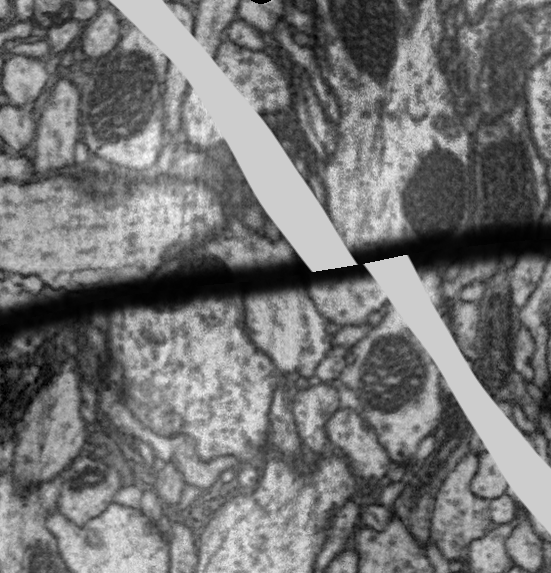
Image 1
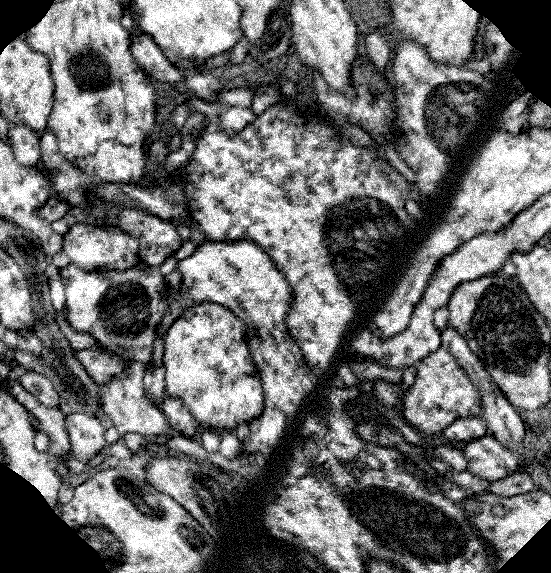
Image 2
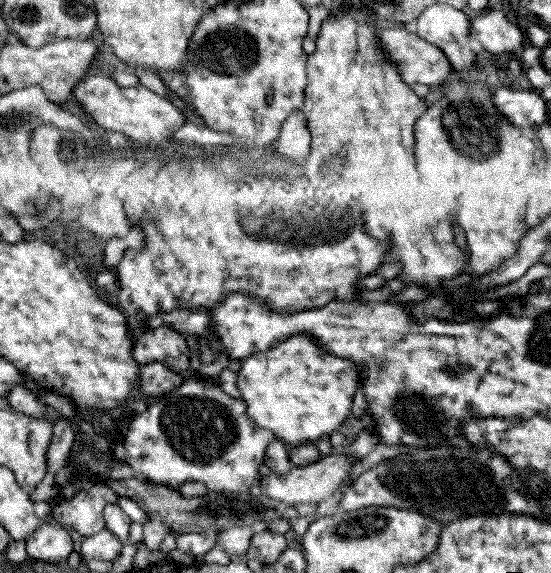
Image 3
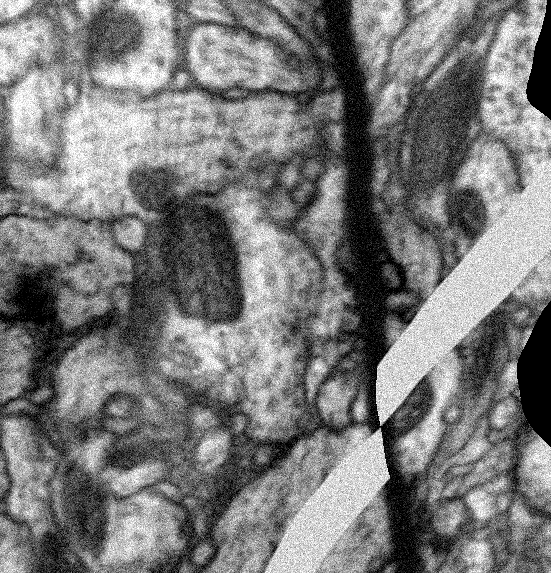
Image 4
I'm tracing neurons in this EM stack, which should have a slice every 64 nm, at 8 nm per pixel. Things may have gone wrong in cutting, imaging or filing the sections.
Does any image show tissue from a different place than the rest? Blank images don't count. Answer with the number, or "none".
none

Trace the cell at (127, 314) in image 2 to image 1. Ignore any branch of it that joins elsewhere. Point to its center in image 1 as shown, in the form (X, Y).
(398, 378)

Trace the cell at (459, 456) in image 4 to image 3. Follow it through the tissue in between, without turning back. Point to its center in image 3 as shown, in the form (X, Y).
(153, 532)

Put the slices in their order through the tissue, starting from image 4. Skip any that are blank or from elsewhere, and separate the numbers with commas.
4, 3, 1, 2

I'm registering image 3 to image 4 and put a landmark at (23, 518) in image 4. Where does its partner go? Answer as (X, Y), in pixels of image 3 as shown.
(3, 61)

